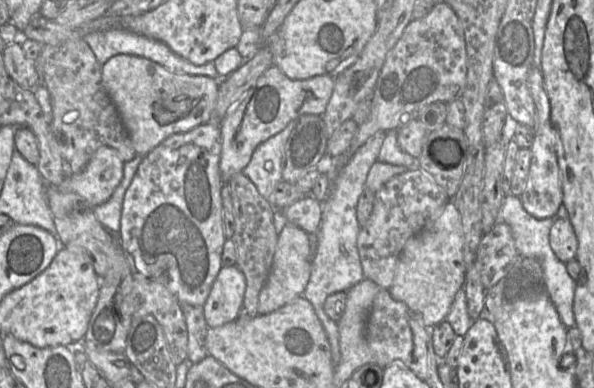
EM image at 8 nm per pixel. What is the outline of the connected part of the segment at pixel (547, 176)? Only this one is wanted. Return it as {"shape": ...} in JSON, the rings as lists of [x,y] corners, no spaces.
{"shape":[[[536,67],[530,69],[527,83],[536,107],[536,121],[533,127],[534,140],[530,147],[530,168],[526,185],[520,195],[520,199],[524,209],[533,217],[537,219],[556,217],[558,209],[563,203],[563,191],[555,151],[555,133],[550,120],[550,102],[544,88],[540,69]]]}

